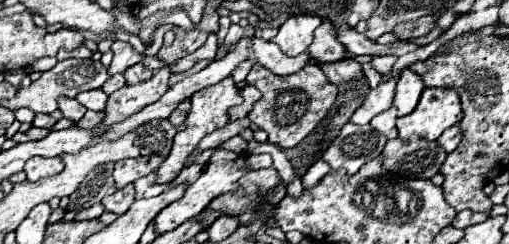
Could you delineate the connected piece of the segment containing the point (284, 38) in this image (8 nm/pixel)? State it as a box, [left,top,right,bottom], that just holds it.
[273,16,321,56]

